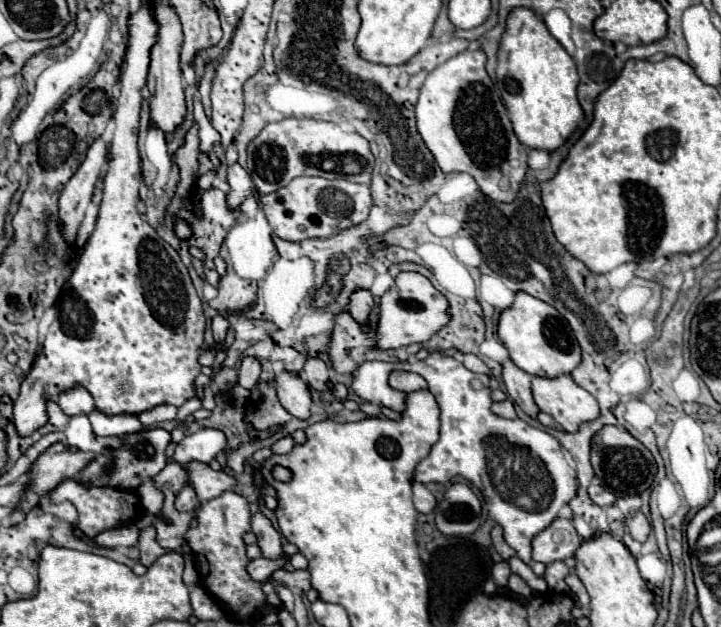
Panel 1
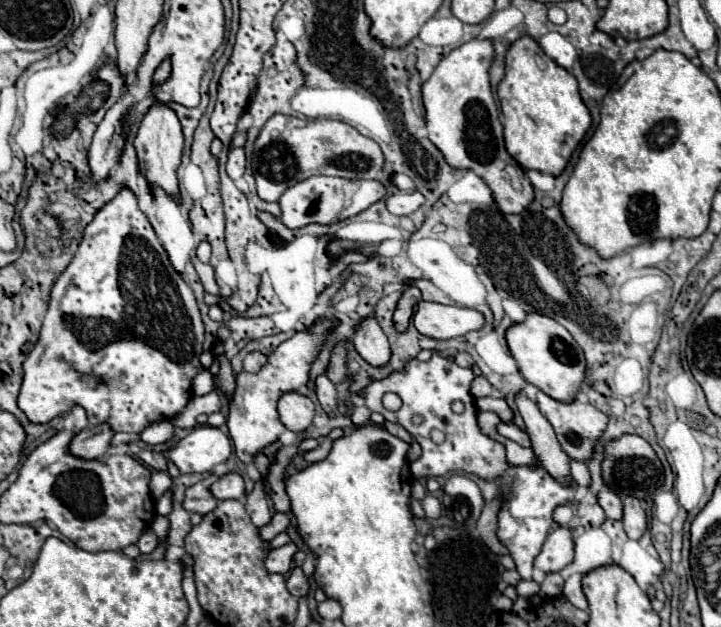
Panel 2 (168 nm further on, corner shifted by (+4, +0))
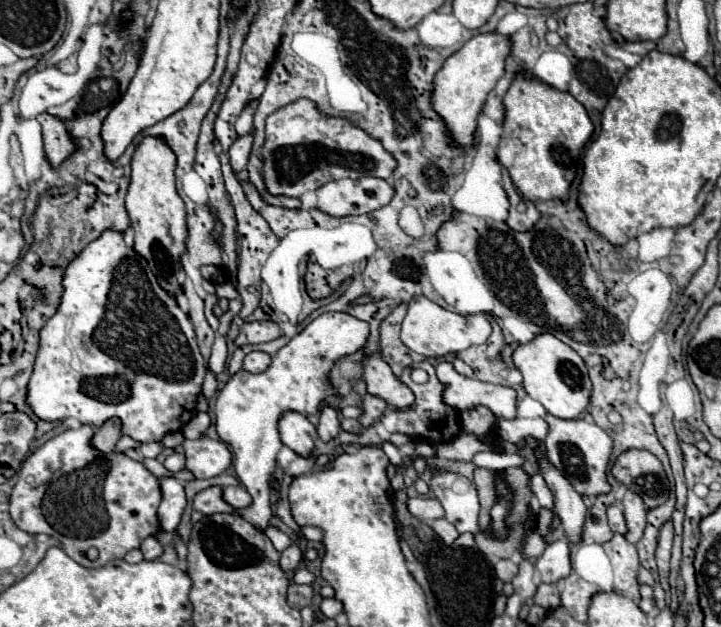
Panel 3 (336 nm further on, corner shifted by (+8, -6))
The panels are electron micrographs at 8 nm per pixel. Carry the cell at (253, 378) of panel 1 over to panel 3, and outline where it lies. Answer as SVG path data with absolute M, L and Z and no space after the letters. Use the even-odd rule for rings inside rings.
M255 351L255 353L249 353L245 357L243 369L249 371L249 373L261 373L261 371L265 371L269 367L269 363L271 363L271 357L267 353L257 353Z

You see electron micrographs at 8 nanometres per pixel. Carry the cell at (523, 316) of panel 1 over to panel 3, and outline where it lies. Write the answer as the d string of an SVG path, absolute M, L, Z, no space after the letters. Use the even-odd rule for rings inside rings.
M545 331L541 335L535 335L529 343L519 345L513 351L513 363L523 375L523 389L527 395L539 401L551 415L561 419L579 419L587 413L591 381L585 361L553 333Z

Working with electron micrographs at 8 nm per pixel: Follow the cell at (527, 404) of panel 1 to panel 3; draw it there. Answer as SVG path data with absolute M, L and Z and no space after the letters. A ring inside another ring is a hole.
M541 443L533 449L533 453L537 457L539 473L555 497L555 513L559 515L559 519L563 521L563 527L567 529L569 541L575 543L581 539L581 527L587 515L587 507L581 495L573 491L573 485L569 483L569 479L565 479L565 475L561 475L561 471L557 471L553 463L549 463L545 455L545 447Z

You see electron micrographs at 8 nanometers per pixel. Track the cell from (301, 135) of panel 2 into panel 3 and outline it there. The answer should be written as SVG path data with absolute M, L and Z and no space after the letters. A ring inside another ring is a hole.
M299 99L269 115L261 159L267 191L285 197L301 197L335 179L389 179L397 165L379 141L353 127L347 119L325 117L309 99Z

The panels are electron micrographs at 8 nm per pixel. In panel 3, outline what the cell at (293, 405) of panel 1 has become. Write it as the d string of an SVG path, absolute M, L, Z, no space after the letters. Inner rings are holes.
M287 411L281 415L279 419L279 433L281 433L281 441L291 447L295 453L309 457L313 451L313 441L317 439L317 429L313 427L313 423L297 411Z

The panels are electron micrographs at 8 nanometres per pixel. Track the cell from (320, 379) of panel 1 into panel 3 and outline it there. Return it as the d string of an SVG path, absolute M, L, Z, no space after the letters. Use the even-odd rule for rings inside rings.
M325 405L319 415L321 415L321 417L319 417L317 433L319 433L319 437L321 437L323 441L329 441L329 439L333 439L333 437L339 433L339 427L341 427L341 425L339 425L339 417L337 417L337 411L335 411L333 407Z

